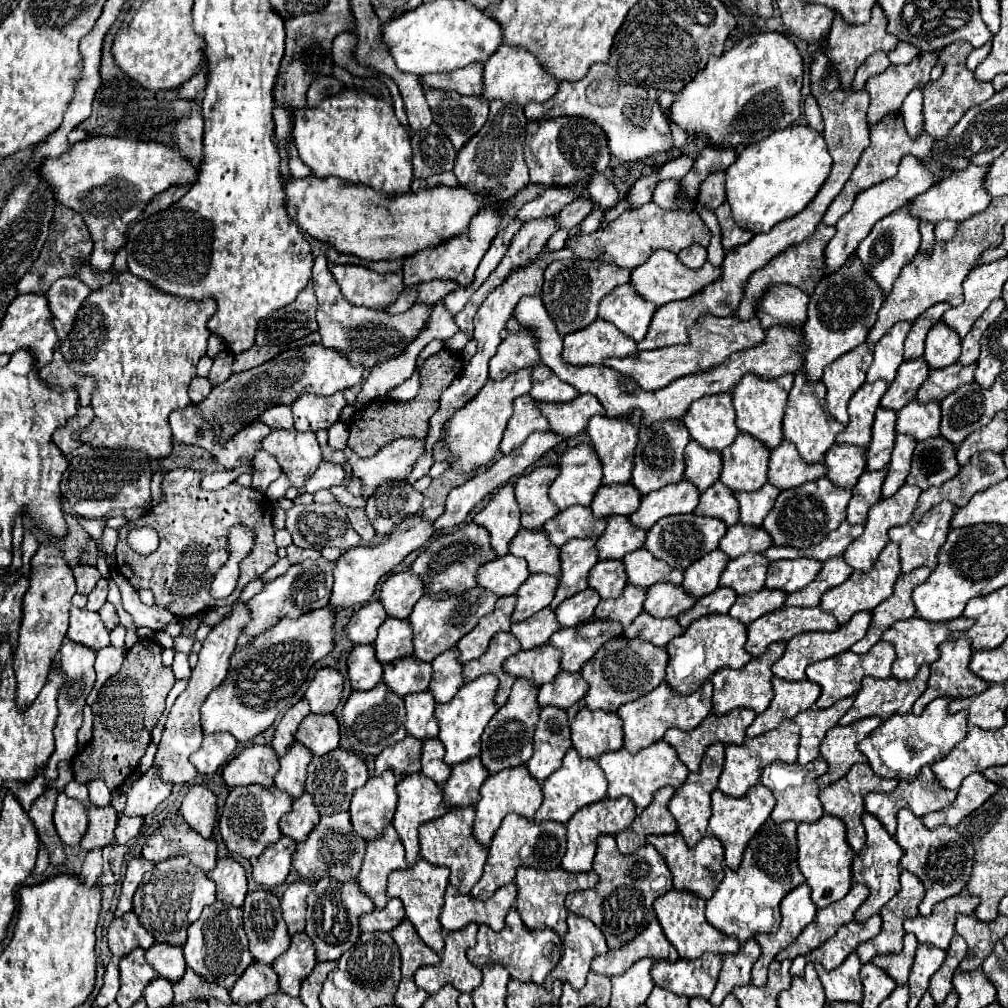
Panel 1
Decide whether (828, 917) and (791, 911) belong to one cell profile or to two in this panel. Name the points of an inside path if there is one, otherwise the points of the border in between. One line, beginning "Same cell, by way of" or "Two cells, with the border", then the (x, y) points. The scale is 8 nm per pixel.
Two cells, with the border (774, 961), (775, 956), (783, 948), (787, 948), (789, 944), (792, 944), (793, 940), (801, 934), (803, 928), (813, 922), (818, 910)

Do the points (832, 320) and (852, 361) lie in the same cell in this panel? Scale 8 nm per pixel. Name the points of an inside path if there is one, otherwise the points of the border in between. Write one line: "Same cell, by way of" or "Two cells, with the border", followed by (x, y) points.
Two cells, with the border (822, 381), (824, 369), (829, 367), (829, 364), (836, 362), (847, 352), (853, 351), (853, 348), (857, 348), (857, 346), (865, 343)

